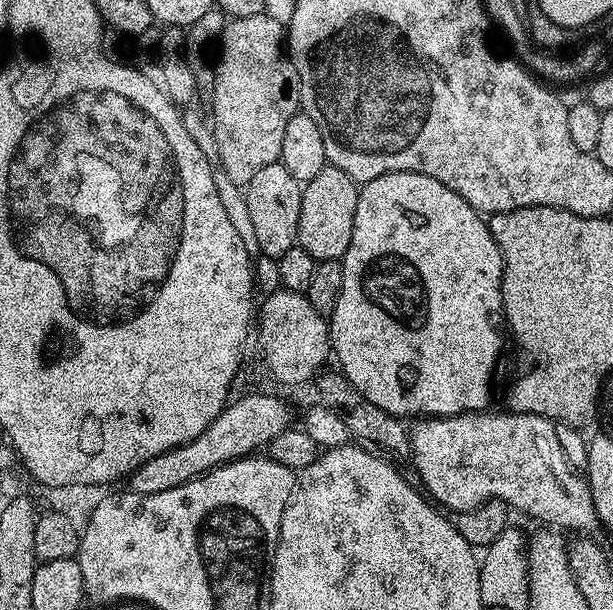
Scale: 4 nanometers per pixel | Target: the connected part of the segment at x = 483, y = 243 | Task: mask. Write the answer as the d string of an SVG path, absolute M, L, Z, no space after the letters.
M412 171L385 173L359 187L357 213L353 217L353 237L341 262L341 297L337 297L337 305L329 316L331 349L334 362L339 362L338 370L355 386L357 393L373 401L377 409L385 409L385 413L396 417L442 417L482 412L488 406L487 394L491 391L491 374L495 371L495 362L503 351L503 331L505 335L503 258L497 241L493 241L488 220L464 199L457 197L453 189L441 185L441 181L433 181L433 177L425 177Z

